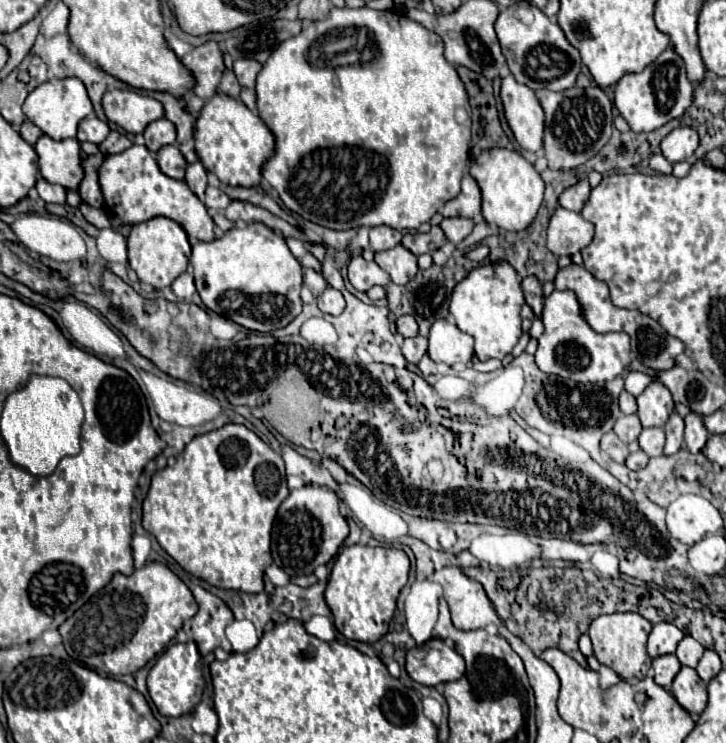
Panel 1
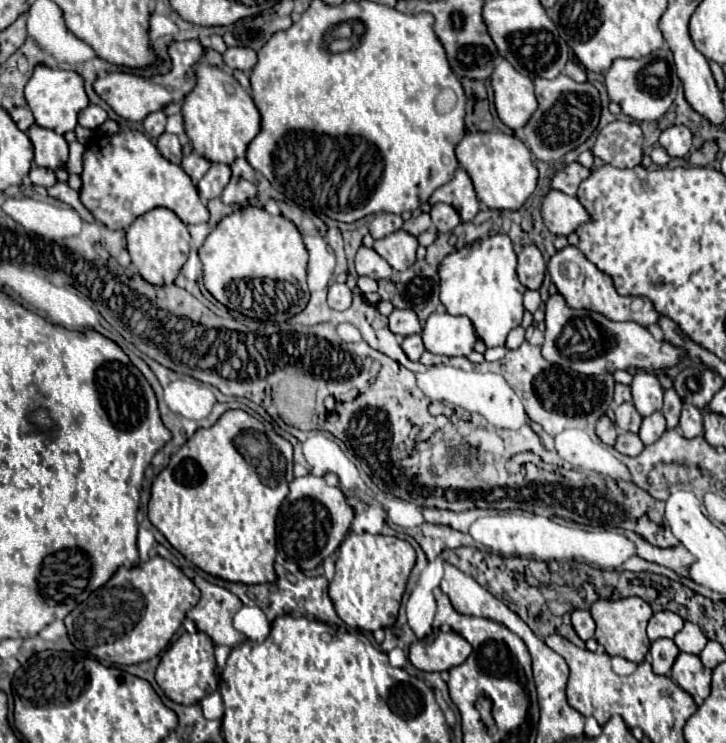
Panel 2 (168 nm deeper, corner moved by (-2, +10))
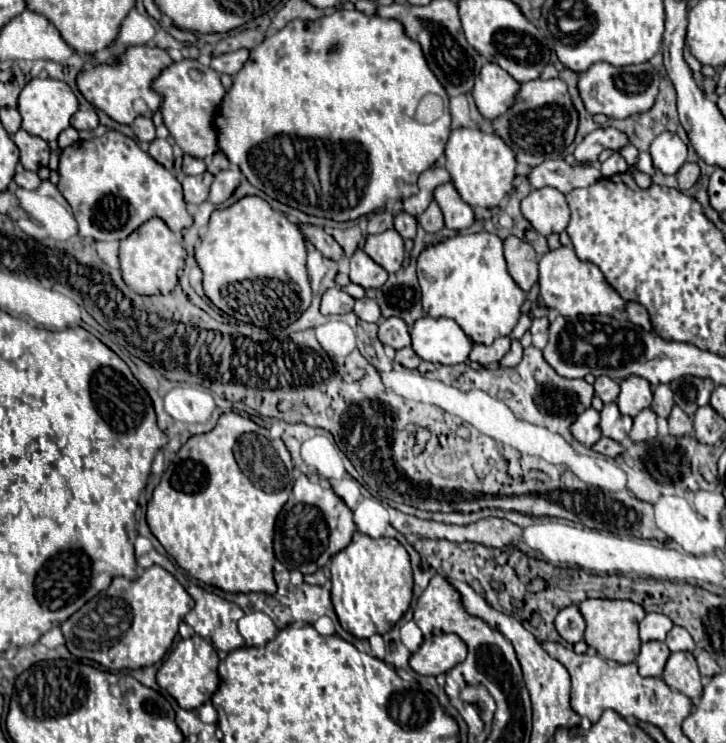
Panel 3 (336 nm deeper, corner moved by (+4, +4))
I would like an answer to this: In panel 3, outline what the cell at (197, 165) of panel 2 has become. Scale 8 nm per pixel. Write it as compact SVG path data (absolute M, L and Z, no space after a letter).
M184 156L184 164L182 164L182 174L186 176L196 176L206 172L206 162L200 158L192 158L192 156Z

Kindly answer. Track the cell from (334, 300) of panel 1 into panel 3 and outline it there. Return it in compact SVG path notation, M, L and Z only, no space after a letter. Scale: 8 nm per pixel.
M334 286L334 288L324 292L322 304L320 304L320 312L324 316L346 314L346 312L352 312L352 306L354 306L354 298L348 296L346 292L342 292L338 286Z

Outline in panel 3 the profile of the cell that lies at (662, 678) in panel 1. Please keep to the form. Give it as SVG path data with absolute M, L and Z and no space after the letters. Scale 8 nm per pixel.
M646 642L642 644L642 650L638 654L638 670L640 676L652 676L652 678L660 678L666 666L666 660L670 656L670 650L664 642Z

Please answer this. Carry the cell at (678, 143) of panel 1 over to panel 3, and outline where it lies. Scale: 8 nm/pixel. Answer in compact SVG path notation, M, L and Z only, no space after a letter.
M662 132L654 138L650 146L650 156L654 166L664 174L676 174L678 168L686 162L688 148L674 132Z

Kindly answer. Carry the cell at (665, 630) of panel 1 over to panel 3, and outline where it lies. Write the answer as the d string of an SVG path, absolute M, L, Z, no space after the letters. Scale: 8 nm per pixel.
M646 614L646 618L640 622L640 640L666 640L666 634L672 630L672 620L664 614Z

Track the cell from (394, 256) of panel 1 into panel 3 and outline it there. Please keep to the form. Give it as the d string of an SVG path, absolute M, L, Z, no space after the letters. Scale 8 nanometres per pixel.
M386 230L382 234L366 236L364 252L386 272L396 272L402 268L404 240L400 234L396 234L396 230Z

